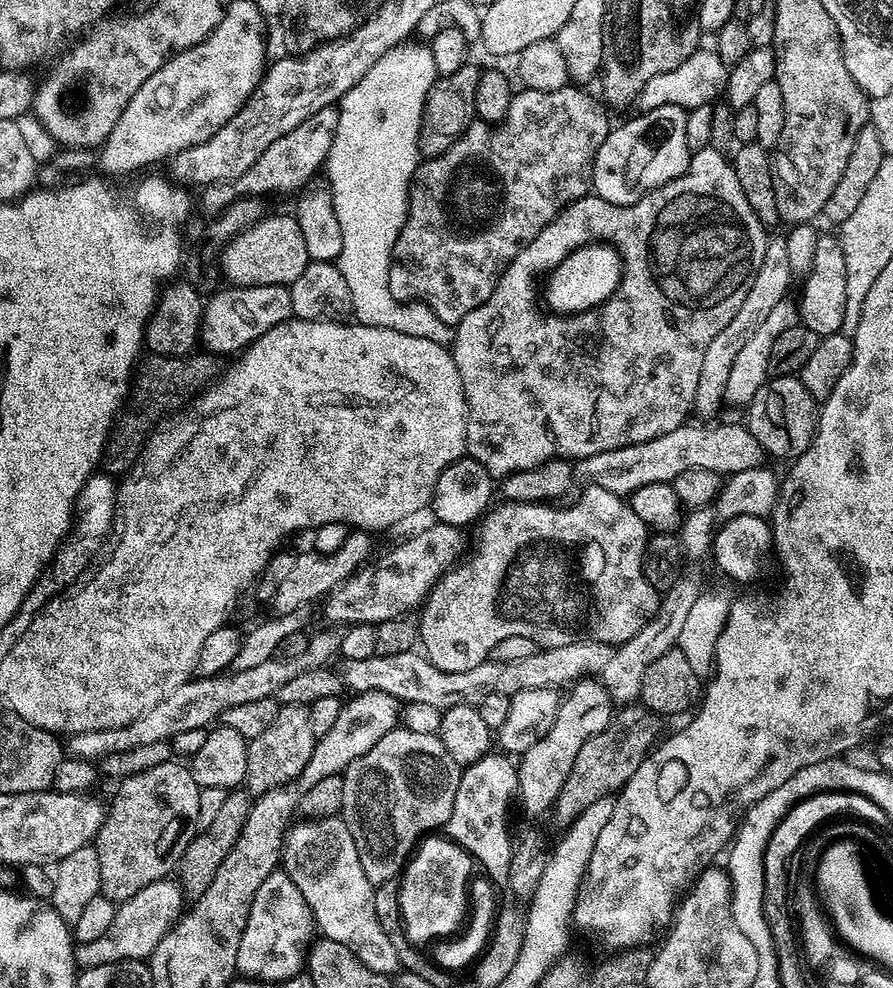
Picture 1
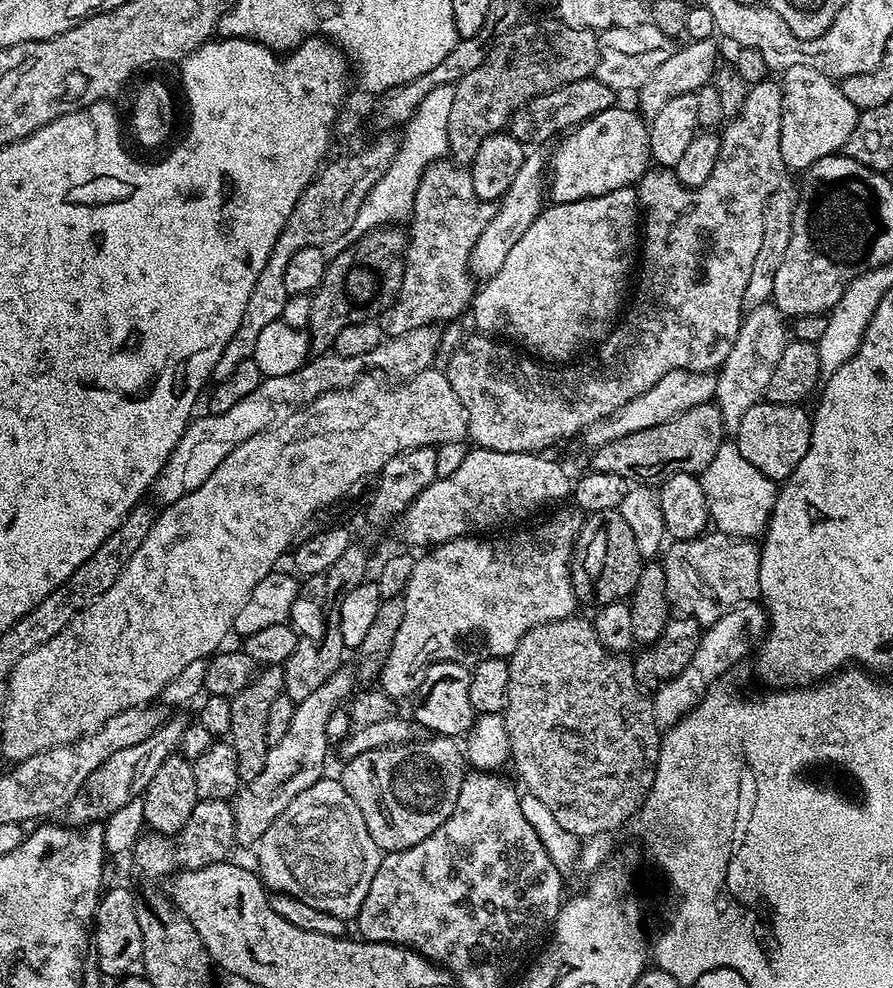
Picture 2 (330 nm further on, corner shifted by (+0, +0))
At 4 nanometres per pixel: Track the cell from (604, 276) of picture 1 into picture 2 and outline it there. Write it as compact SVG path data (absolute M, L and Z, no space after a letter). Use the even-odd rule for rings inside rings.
M629 186L619 188L610 194L602 194L594 198L582 198L578 202L570 202L569 204L553 204L549 203L544 211L538 214L538 218L534 218L534 226L530 226L530 230L526 230L526 234L522 234L522 239L514 245L514 250L510 250L510 255L506 258L506 262L502 262L502 270L498 270L498 274L487 277L483 281L484 289L475 293L474 299L470 305L470 317L477 324L481 333L487 334L493 338L504 338L504 335L513 336L516 340L521 340L525 344L523 347L527 349L533 357L539 358L544 362L568 362L573 359L575 352L580 352L584 348L584 344L595 345L604 339L609 332L612 331L617 323L618 317L622 312L622 305L625 303L626 296L623 296L624 287L628 284L628 275L634 272L634 256L632 260L632 247L638 244L638 229L642 224L642 209L638 199L638 192L635 187Z

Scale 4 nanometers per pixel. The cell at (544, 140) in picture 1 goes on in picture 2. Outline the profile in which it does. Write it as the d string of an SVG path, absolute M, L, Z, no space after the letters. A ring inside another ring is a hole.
M451 159L436 160L422 174L418 182L418 190L414 194L412 211L412 229L407 229L408 246L403 253L404 277L402 286L396 301L378 317L380 329L384 331L385 337L401 336L410 330L427 328L439 325L440 316L445 316L445 321L452 322L469 311L474 299L474 277L470 271L469 262L474 244L478 242L478 236L490 222L494 208L491 203L478 194L474 194L474 182L471 171Z

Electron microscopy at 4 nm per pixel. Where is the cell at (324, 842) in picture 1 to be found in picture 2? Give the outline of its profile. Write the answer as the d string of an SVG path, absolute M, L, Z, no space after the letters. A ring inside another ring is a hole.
M322 778L310 786L310 790L302 790L282 814L262 834L260 843L255 849L260 859L258 875L273 893L293 896L302 902L310 902L318 910L326 910L326 914L334 914L338 919L348 922L358 913L362 902L366 902L366 894L370 890L370 882L374 882L374 874L382 859L380 847L370 838L366 830L366 822L362 818L362 810L346 794L344 785L339 779Z

